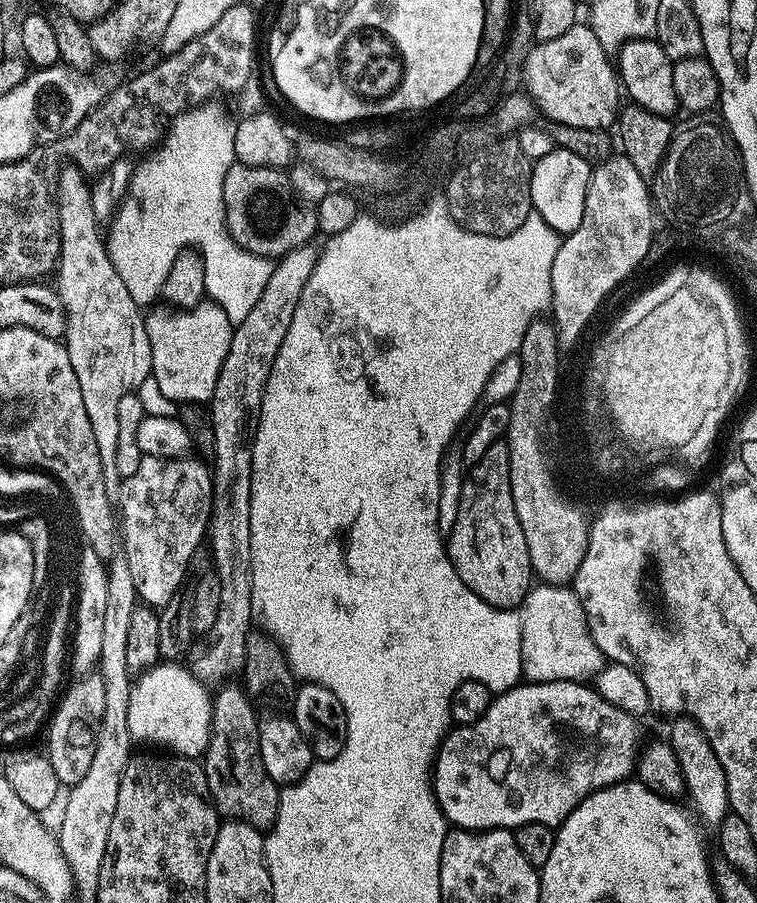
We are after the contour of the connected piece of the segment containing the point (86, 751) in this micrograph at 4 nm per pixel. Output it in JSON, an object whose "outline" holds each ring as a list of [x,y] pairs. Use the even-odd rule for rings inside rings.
{"outline":[[[89,674],[78,682],[75,690],[65,691],[62,699],[55,705],[46,725],[48,749],[46,755],[61,785],[73,786],[81,782],[86,770],[93,761],[95,740],[98,738],[99,724],[105,709],[105,687],[99,674]]]}

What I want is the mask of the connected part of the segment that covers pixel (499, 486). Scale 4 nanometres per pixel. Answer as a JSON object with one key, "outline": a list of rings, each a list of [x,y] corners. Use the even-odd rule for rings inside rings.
{"outline":[[[507,443],[490,446],[479,462],[467,469],[458,518],[454,518],[454,526],[446,536],[446,551],[458,578],[490,606],[516,610],[528,597],[534,573],[526,550],[526,534],[522,534],[514,510]]]}

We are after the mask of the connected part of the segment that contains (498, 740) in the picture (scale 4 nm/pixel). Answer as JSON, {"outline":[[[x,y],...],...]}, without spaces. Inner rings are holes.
{"outline":[[[579,680],[533,684],[521,682],[499,693],[478,722],[449,731],[434,761],[436,801],[449,825],[469,830],[515,830],[530,822],[559,828],[590,794],[633,775],[638,761],[637,717],[604,699],[595,687]]]}

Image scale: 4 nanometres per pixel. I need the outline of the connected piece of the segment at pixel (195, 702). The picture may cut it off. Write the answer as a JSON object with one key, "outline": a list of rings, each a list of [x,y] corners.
{"outline":[[[162,662],[143,673],[132,687],[128,726],[133,741],[160,746],[173,755],[197,759],[208,748],[212,730],[209,689],[179,663]]]}

